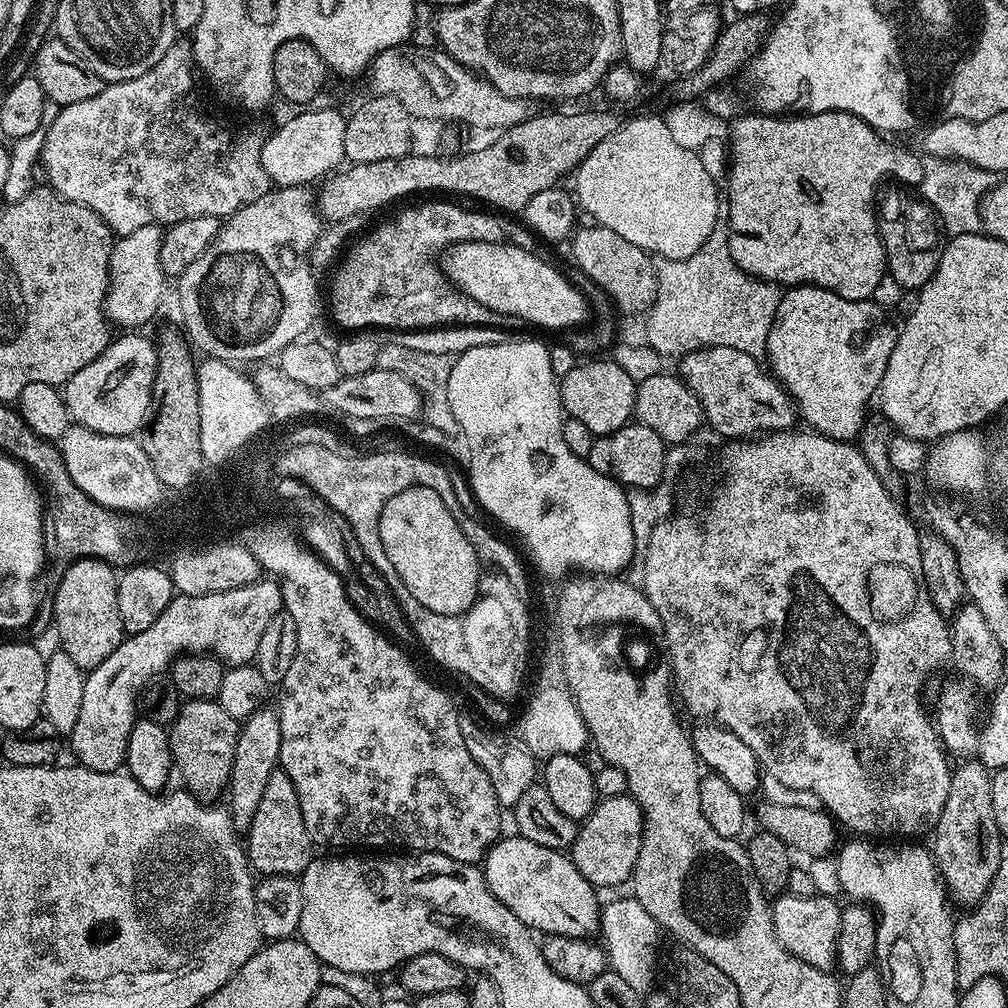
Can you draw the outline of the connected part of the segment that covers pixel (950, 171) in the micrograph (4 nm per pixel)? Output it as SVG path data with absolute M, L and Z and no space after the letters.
M964 161L946 162L943 168L923 166L922 179L916 186L921 199L927 201L937 215L943 231L949 236L980 232L980 200L1000 181L999 175L984 171Z

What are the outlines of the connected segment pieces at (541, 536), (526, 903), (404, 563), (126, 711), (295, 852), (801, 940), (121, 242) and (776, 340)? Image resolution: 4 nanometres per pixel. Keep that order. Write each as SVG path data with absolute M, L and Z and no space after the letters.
M511 338L502 345L476 346L457 355L451 361L452 369L450 370L446 397L448 396L448 408L452 411L457 426L464 431L464 436L468 439L468 468L472 478L472 492L476 495L477 502L494 519L501 520L510 531L517 532L528 543L528 548L532 551L532 556L536 559L541 573L561 572L563 576L567 577L571 573L571 568L581 568L579 571L584 574L599 574L601 576L620 574L623 573L620 571L631 562L632 554L635 550L637 553L638 550L638 543L635 540L634 532L631 530L628 492L606 474L594 470L594 466L590 466L585 457L574 454L574 450L570 450L570 446L566 446L566 438L564 437L566 413L560 404L558 377L551 368L549 349L548 344L539 344L536 340Z
M519 834L505 835L496 841L482 861L484 881L489 890L514 914L514 918L521 920L533 933L550 936L565 936L582 940L592 938L600 931L600 913L602 900L599 900L597 889L593 888L572 861L563 851L546 846L538 846L538 842L530 842Z
M429 488L402 490L380 512L382 546L407 589L422 606L442 615L469 611L480 594L482 565L445 503Z
M261 578L234 590L215 592L205 596L173 595L170 606L162 610L161 616L142 634L128 636L97 668L91 669L84 677L82 690L82 710L78 710L78 722L70 733L72 748L83 767L99 772L117 771L125 763L124 755L130 738L130 730L138 719L138 701L141 693L161 674L167 673L172 661L181 654L211 654L228 666L251 665L256 658L258 642L274 614L282 611L284 595L279 583L272 578Z
M275 770L267 779L266 788L259 799L258 810L246 833L246 855L253 873L265 877L299 877L314 859L314 845L308 837L306 822L302 822L302 810L298 806L298 794L294 782L283 770Z
M780 894L771 901L772 925L778 942L790 954L815 968L831 969L837 963L836 938L838 935L837 901L830 896L809 894L810 896L788 896Z
M151 224L120 236L113 243L105 300L105 315L113 325L124 326L126 330L138 330L155 316L166 283L160 256L162 236L163 227Z
M802 284L799 286L792 286L787 289L780 297L780 305L776 311L774 322L770 326L770 334L768 335L768 351L766 353L766 364L770 369L771 375L775 376L777 380L783 384L784 389L787 390L788 395L791 396L793 404L796 406L799 419L805 420L807 427L811 431L818 432L822 436L829 436L835 440L847 440L849 442L855 441L860 434L860 428L864 424L866 417L866 410L864 406L868 399L875 397L880 390L880 383L886 374L886 362L890 362L890 354L896 345L896 337L898 335L897 329L892 329L892 324L888 321L889 313L879 307L879 305L872 302L871 299L866 300L847 300L842 298L838 293L831 292L825 288L815 288L812 284Z

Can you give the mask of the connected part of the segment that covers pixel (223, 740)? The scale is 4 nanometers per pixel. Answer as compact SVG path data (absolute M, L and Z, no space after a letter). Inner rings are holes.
M185 699L180 713L168 728L168 741L175 771L184 779L183 787L201 802L215 801L215 796L228 788L231 764L234 762L235 744L240 724L216 700Z

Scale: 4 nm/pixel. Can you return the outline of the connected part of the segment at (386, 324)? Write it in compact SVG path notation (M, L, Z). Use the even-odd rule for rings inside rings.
M448 198L429 200L432 200L429 204L408 208L393 220L378 225L345 251L334 269L336 277L328 292L328 304L338 327L348 328L344 330L428 329L447 325L505 327L505 316L474 302L474 298L455 286L424 288L420 296L416 296L416 291L427 280L434 279L436 272L438 276L438 257L452 245L466 242L498 244L505 239L499 215L488 210L471 212L460 205L463 203Z

